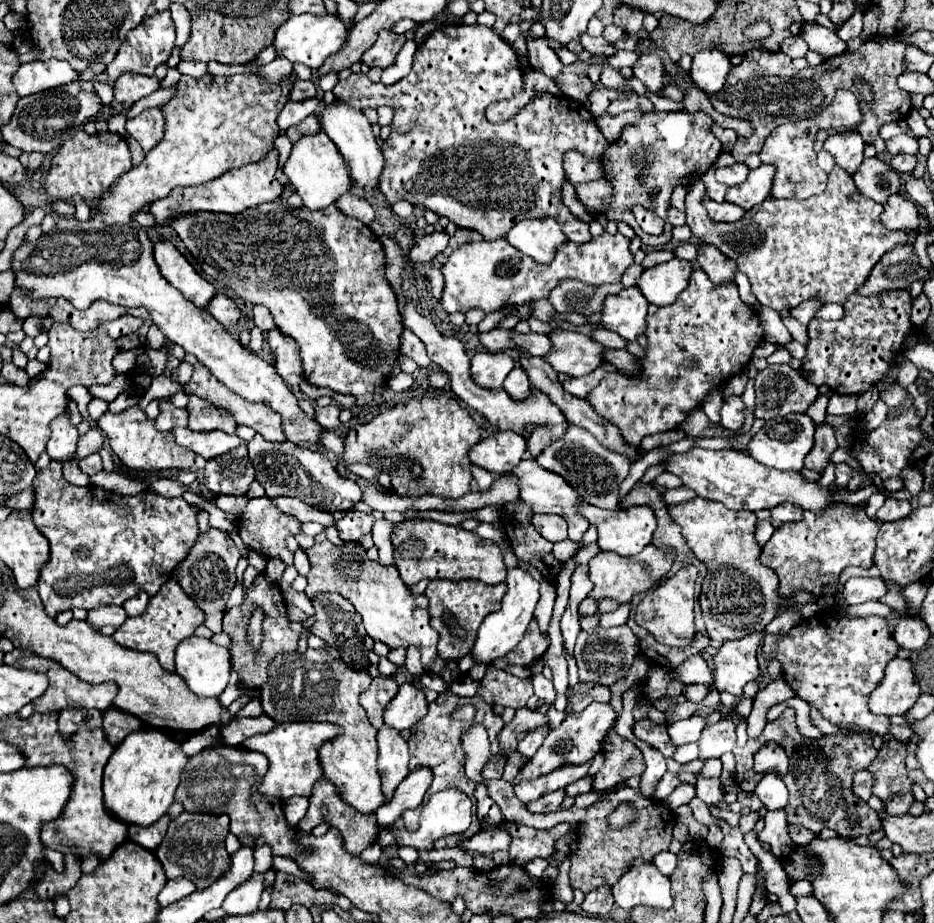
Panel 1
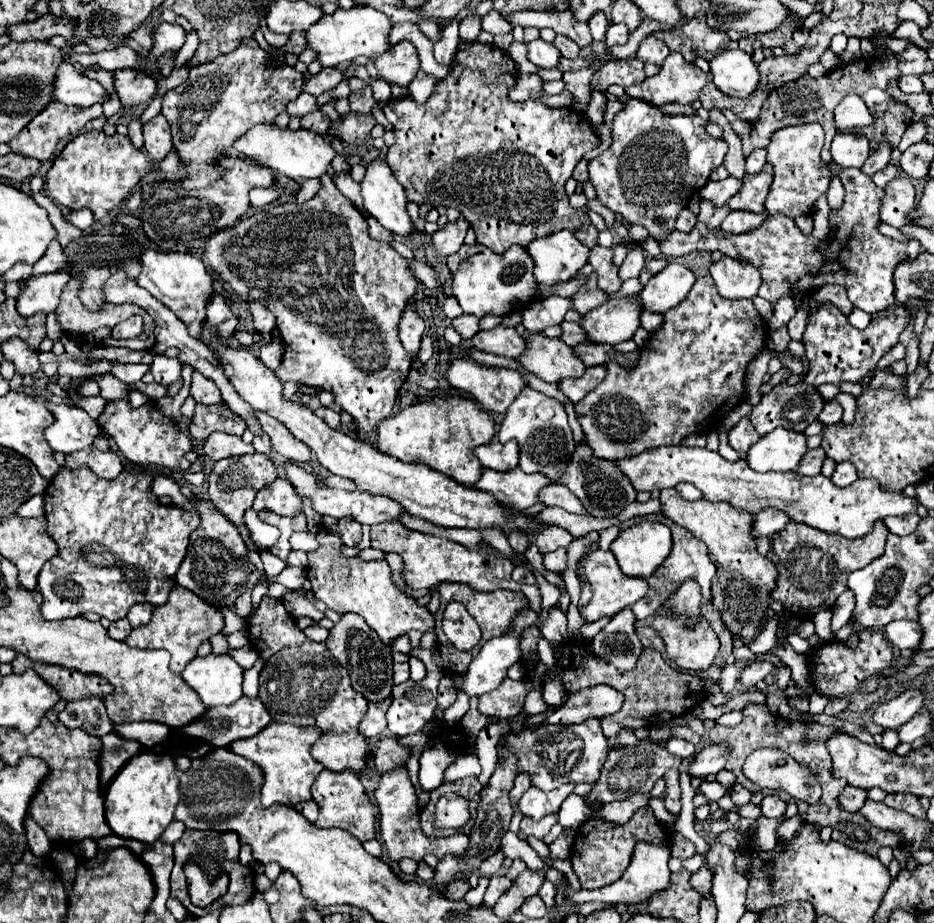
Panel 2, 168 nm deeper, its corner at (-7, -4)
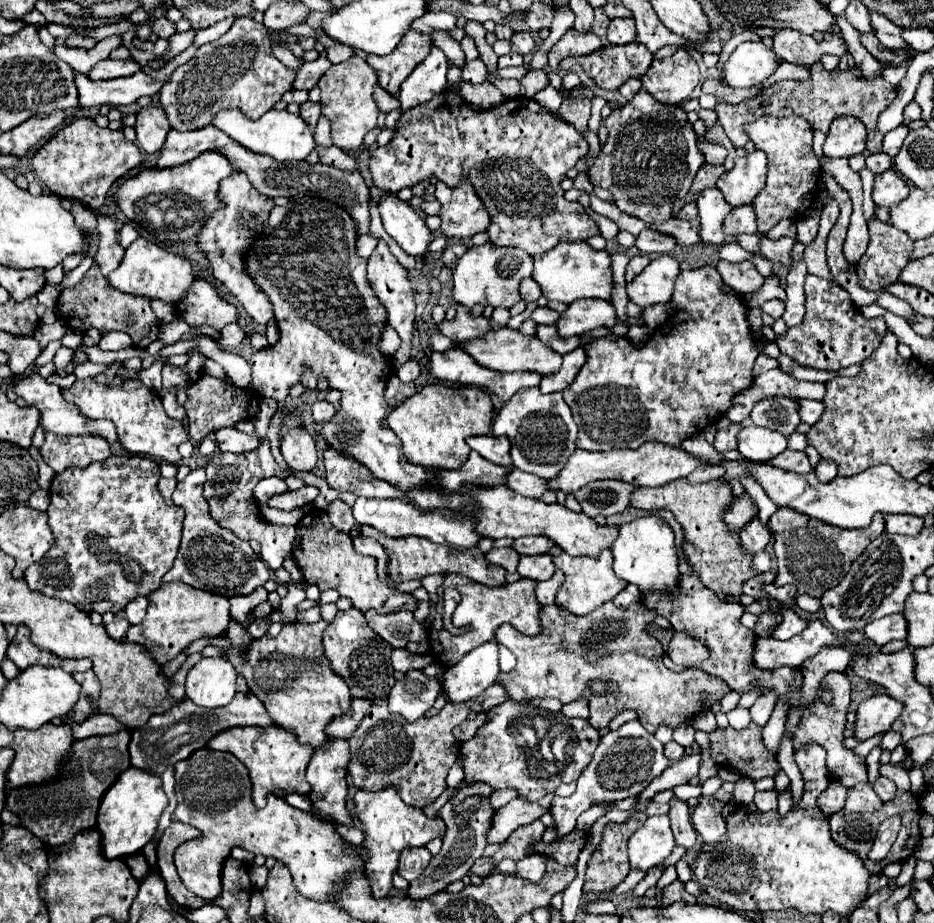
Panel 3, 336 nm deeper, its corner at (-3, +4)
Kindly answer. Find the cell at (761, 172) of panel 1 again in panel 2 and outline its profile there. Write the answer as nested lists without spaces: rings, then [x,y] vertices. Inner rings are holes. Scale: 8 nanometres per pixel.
[[[765,164],[759,174],[745,174],[741,190],[727,202],[727,206],[731,210],[763,214],[763,200],[771,188],[771,180],[773,180],[771,164]]]

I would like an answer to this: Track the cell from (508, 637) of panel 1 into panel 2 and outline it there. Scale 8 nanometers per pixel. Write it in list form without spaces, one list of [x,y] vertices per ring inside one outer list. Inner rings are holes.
[[[525,610],[513,620],[513,628],[511,628],[509,634],[503,634],[499,638],[491,638],[489,642],[483,644],[481,652],[471,660],[471,664],[469,664],[469,668],[463,676],[463,682],[461,682],[461,690],[469,698],[483,696],[483,694],[495,690],[501,684],[501,680],[507,676],[507,668],[519,660],[519,636],[521,636],[521,632],[535,622],[537,622],[537,614],[533,610]]]

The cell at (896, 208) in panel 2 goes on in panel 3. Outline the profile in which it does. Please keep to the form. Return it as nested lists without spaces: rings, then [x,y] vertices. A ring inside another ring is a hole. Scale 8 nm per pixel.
[[[893,168],[875,176],[873,202],[877,206],[893,208],[895,204],[899,204],[899,200],[903,200],[907,196],[909,196],[909,184]]]

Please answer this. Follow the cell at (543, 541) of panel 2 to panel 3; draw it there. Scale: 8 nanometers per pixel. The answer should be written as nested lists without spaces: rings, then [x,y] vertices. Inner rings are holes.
[[[527,536],[527,538],[519,538],[515,544],[515,550],[519,554],[543,554],[543,552],[553,552],[551,540],[547,540],[547,536]]]

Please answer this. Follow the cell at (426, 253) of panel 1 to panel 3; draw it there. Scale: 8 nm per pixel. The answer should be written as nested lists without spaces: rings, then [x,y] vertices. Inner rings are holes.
[[[467,180],[453,190],[453,196],[439,210],[441,234],[451,240],[463,240],[489,226],[489,214],[477,194],[467,186]]]

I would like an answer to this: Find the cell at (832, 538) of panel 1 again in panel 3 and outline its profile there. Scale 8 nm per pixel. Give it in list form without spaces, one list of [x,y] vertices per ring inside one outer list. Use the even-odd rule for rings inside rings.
[[[779,508],[767,522],[773,532],[773,550],[777,558],[777,578],[775,586],[793,584],[797,586],[797,594],[809,594],[813,598],[821,598],[823,592],[835,588],[839,580],[849,572],[855,558],[885,530],[883,514],[875,514],[871,524],[861,530],[843,530],[831,524],[823,524],[819,520],[807,518],[791,508]]]

